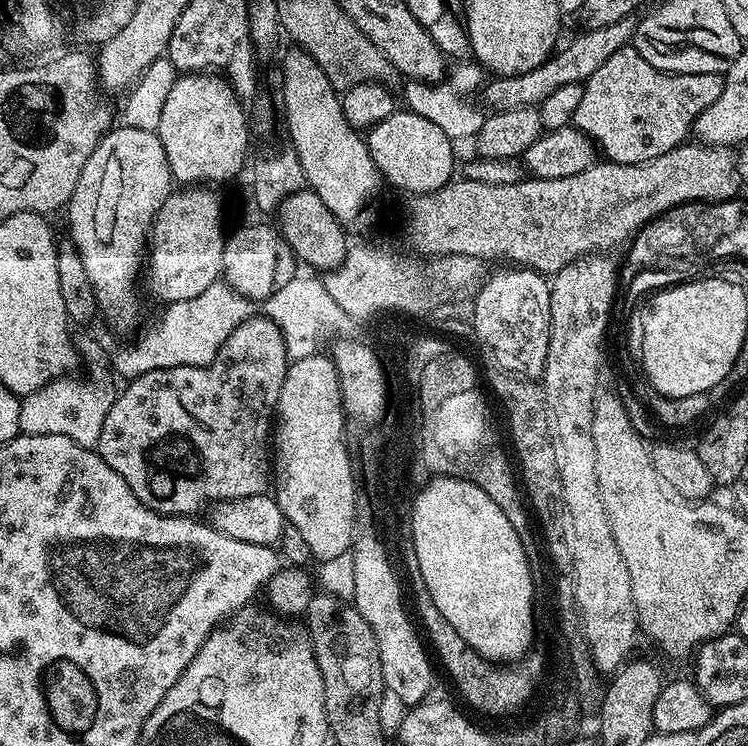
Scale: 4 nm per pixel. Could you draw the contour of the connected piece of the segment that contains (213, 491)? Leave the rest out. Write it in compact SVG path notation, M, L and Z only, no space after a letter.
M253 314L247 320L234 329L226 338L224 345L217 350L217 356L211 364L206 365L180 365L168 369L150 370L136 379L129 379L124 385L124 393L120 392L110 406L102 424L101 436L95 444L95 451L134 490L134 498L145 504L150 510L154 510L160 516L190 516L200 514L204 507L215 506L221 500L241 500L247 496L259 496L267 493L270 488L270 433L274 428L274 413L278 394L282 394L282 378L286 378L286 370L290 363L287 348L283 342L283 336L273 321L264 314Z

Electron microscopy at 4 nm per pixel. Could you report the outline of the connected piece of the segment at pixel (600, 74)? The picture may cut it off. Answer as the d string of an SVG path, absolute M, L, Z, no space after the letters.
M625 46L618 49L614 54L610 54L610 58L606 58L606 62L602 62L602 66L598 66L598 70L594 70L594 74L590 74L590 78L584 81L583 86L582 102L578 102L578 110L574 110L571 127L584 133L596 145L605 161L614 164L641 164L642 162L650 162L654 158L674 150L678 145L689 139L692 124L698 118L698 114L702 114L708 106L714 106L718 94L722 94L724 78L721 74L674 74L673 72L663 72L654 66L650 66L650 62L646 62L646 58L642 58L642 54L638 54L635 47Z

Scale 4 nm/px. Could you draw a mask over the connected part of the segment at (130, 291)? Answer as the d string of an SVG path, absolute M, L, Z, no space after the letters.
M127 126L113 127L104 133L101 137L97 148L90 154L89 160L82 168L81 177L78 178L77 186L74 187L73 196L67 202L66 213L68 212L68 228L70 238L76 244L78 254L82 254L82 263L86 266L86 274L90 274L90 282L96 291L96 302L102 316L105 316L114 327L120 332L128 332L140 320L140 296L136 293L136 275L141 275L142 261L146 256L146 237L149 235L152 223L156 221L158 210L162 206L162 202L166 202L166 198L171 196L174 191L174 181L172 179L172 171L166 162L166 150L162 150L162 142L155 131L134 129Z

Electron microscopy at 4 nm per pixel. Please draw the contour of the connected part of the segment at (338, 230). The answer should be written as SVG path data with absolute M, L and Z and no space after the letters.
M306 186L283 200L278 209L279 216L278 229L301 265L309 264L317 268L312 270L325 274L338 267L346 258L350 240L344 237L345 225L341 224L340 219L326 206L326 202L322 202L322 198L318 198L318 194L314 194L311 188Z

